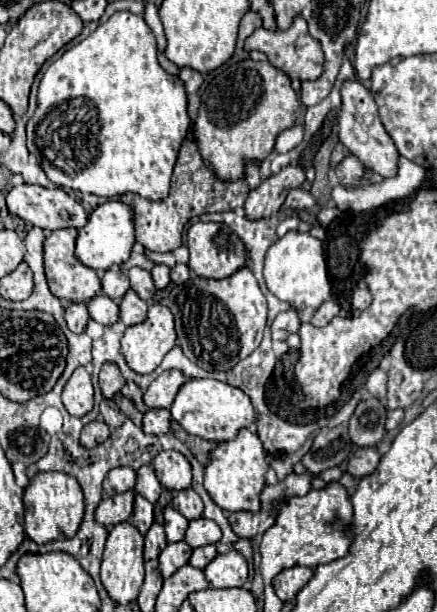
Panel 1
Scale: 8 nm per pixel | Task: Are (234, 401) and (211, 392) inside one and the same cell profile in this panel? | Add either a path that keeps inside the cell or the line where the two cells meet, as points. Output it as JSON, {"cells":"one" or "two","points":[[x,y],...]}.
{"cells":"one","points":[[223,395]]}

